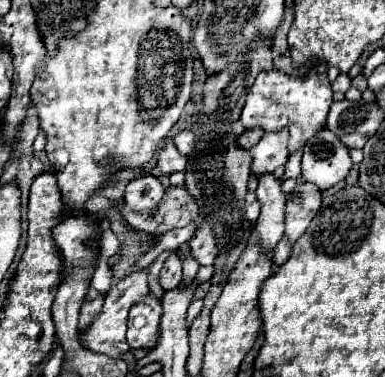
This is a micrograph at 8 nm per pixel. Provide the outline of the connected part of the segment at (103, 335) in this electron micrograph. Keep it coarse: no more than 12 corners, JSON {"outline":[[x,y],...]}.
{"outline":[[148,268],[114,282],[80,332],[86,350],[122,356],[128,310],[148,288]]}

